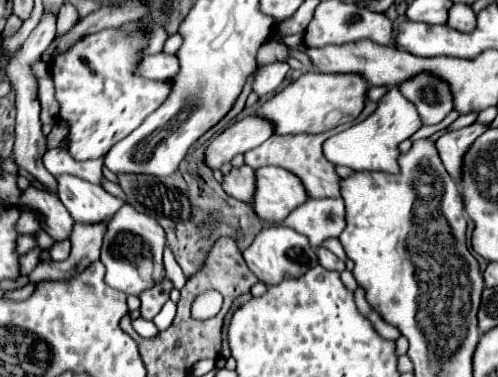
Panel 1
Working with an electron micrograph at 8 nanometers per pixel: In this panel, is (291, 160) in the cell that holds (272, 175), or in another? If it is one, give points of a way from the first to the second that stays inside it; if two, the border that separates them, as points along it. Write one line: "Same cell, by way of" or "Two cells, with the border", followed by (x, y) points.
Two cells, with the border (255, 171), (264, 166), (279, 166), (289, 170), (300, 178), (309, 199)

